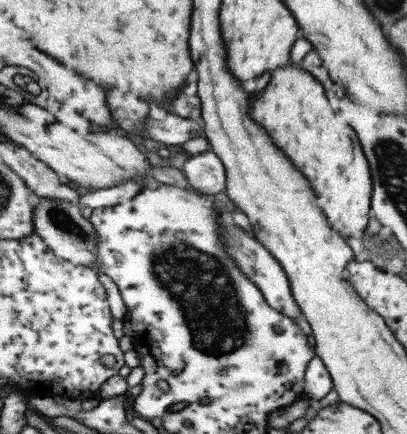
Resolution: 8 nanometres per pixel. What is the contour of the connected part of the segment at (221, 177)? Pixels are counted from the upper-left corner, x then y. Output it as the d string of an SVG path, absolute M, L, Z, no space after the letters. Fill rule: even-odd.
M212 151L191 155L184 164L183 174L203 196L213 197L226 190L225 167Z

